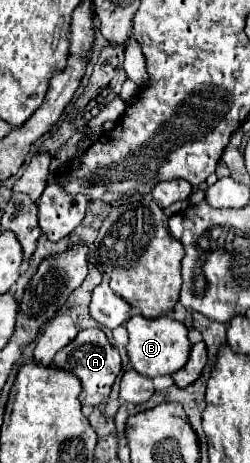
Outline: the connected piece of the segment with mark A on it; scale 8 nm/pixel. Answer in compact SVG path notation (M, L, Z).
M83 329L77 333L77 337L67 347L63 347L55 355L53 367L77 375L81 379L81 385L83 385L81 403L85 407L97 407L97 405L107 401L111 387L113 387L113 383L121 371L121 359L119 359L117 349L109 343L107 335L101 329Z

